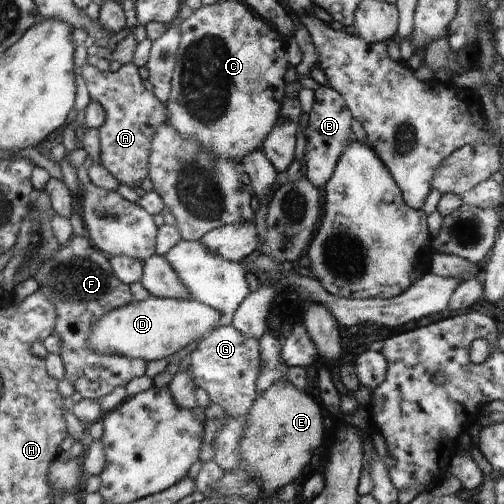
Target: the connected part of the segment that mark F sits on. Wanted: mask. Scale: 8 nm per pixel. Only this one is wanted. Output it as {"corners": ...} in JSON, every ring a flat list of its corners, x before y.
{"corners":[[73,233,51,257,43,260,42,269,38,269,32,277,39,284,39,290,58,309,56,335,61,338,59,355,65,368,65,378,84,399,97,400,114,390,114,387,124,387,133,378,145,374,147,362,144,359,129,359,116,354,99,355,89,349,89,324,97,322,105,312,133,300,129,285,116,278,111,262,90,239]]}

